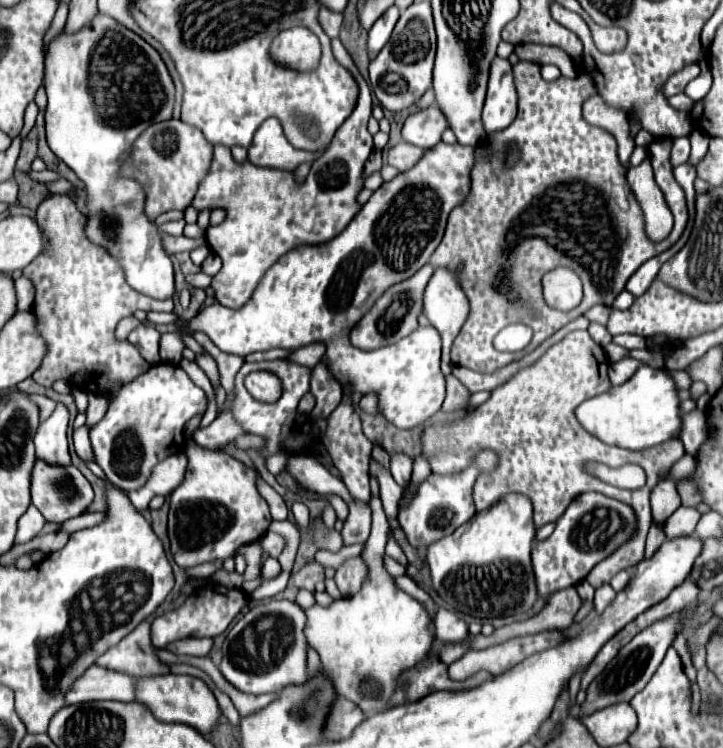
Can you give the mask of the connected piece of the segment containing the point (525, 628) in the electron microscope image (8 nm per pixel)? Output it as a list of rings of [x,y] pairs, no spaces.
[[[574,587],[562,589],[554,597],[548,597],[544,609],[538,615],[534,615],[522,623],[512,623],[512,625],[500,627],[490,637],[484,637],[482,633],[478,633],[474,637],[470,635],[468,637],[470,649],[484,649],[490,645],[504,643],[504,641],[518,637],[518,635],[540,633],[546,629],[560,629],[560,631],[568,629],[572,625],[576,613],[578,613],[578,609],[580,609],[580,605],[582,605],[582,599]]]

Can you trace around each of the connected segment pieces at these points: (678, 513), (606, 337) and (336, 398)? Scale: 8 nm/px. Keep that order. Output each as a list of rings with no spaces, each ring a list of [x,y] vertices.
[[[678,507],[666,521],[664,521],[664,535],[666,539],[678,537],[678,535],[692,535],[694,527],[700,519],[700,513],[690,507]]]
[[[592,323],[592,325],[588,327],[588,331],[590,331],[590,337],[592,337],[594,341],[598,341],[600,345],[608,345],[608,343],[612,341],[612,335],[606,331],[606,327],[602,327],[602,325],[598,325],[598,323]]]
[[[316,365],[310,375],[310,393],[316,397],[316,407],[312,409],[312,419],[326,419],[340,403],[340,385],[328,373],[326,365]]]

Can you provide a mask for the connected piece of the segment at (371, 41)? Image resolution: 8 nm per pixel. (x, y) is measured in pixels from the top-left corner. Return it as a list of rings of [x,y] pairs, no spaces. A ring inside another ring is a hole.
[[[390,7],[374,25],[372,29],[368,31],[368,51],[370,51],[370,57],[374,57],[390,39],[390,33],[398,21],[398,15],[400,11],[396,7]]]

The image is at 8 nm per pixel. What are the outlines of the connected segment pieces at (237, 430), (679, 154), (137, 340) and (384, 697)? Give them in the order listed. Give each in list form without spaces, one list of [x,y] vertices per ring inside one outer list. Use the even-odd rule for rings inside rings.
[[[226,409],[224,413],[220,413],[216,417],[216,421],[212,421],[212,425],[208,425],[204,429],[198,429],[194,433],[194,441],[202,447],[218,449],[224,443],[228,443],[228,441],[232,441],[240,435],[244,435],[242,427],[238,425],[238,421],[234,421],[234,415],[230,413],[230,409]]]
[[[688,137],[674,139],[674,155],[676,155],[676,165],[682,165],[690,159],[690,143]]]
[[[142,323],[138,329],[134,329],[130,335],[128,335],[128,341],[134,343],[140,351],[142,357],[146,357],[146,361],[152,365],[152,363],[158,363],[160,357],[158,357],[158,341],[160,341],[160,333],[152,327],[152,325],[146,325]]]
[[[372,495],[370,507],[372,507],[372,533],[364,543],[364,551],[362,551],[366,565],[370,565],[370,577],[366,577],[358,595],[342,597],[334,601],[330,607],[320,607],[316,603],[314,607],[306,609],[308,623],[304,629],[310,647],[314,647],[316,653],[320,655],[324,673],[330,673],[330,681],[334,681],[334,689],[338,689],[338,697],[354,701],[366,715],[386,709],[392,693],[396,691],[400,675],[406,669],[412,669],[414,665],[418,665],[428,655],[434,643],[434,635],[430,633],[430,613],[426,613],[426,607],[420,601],[414,601],[414,597],[410,597],[402,589],[398,589],[394,585],[394,579],[384,569],[384,545],[386,545],[390,527],[388,527],[380,497]]]

